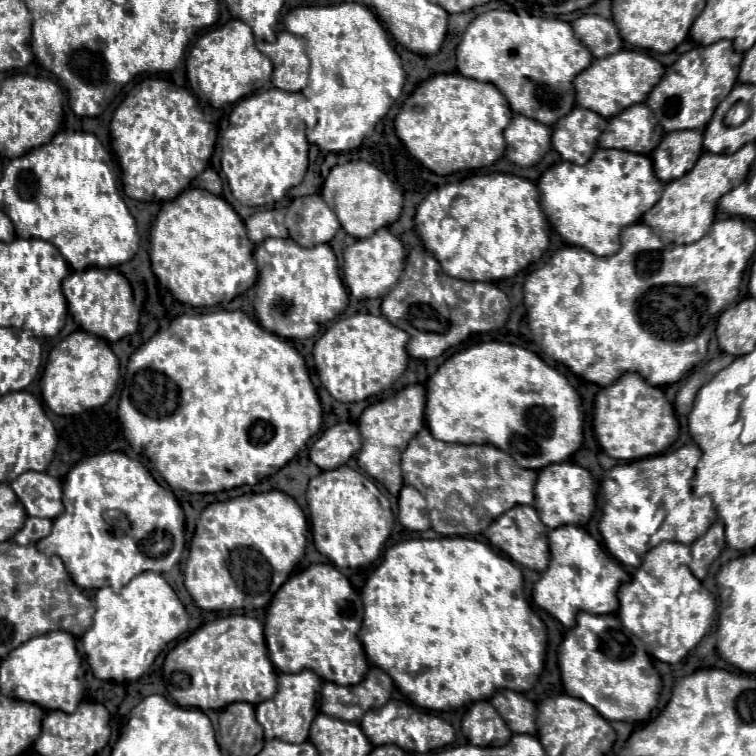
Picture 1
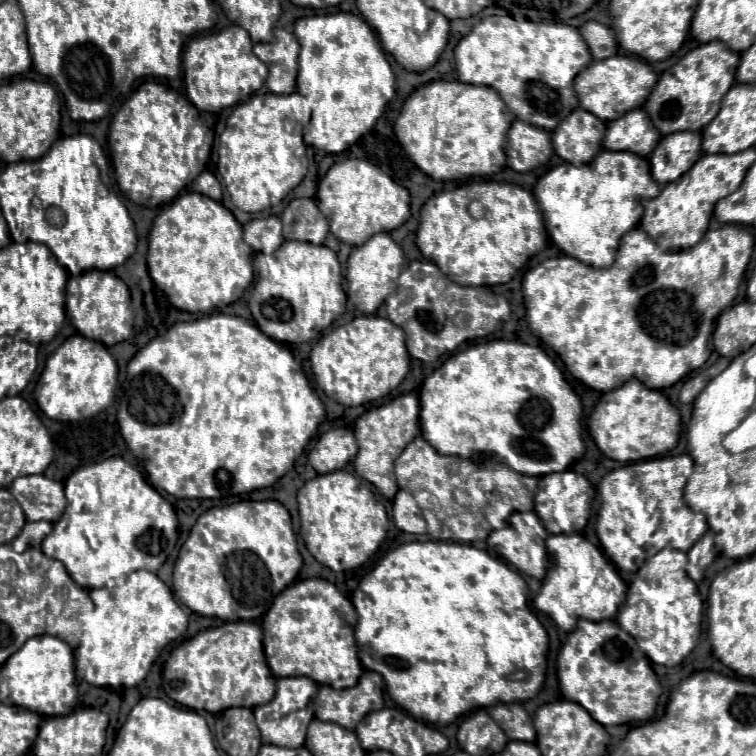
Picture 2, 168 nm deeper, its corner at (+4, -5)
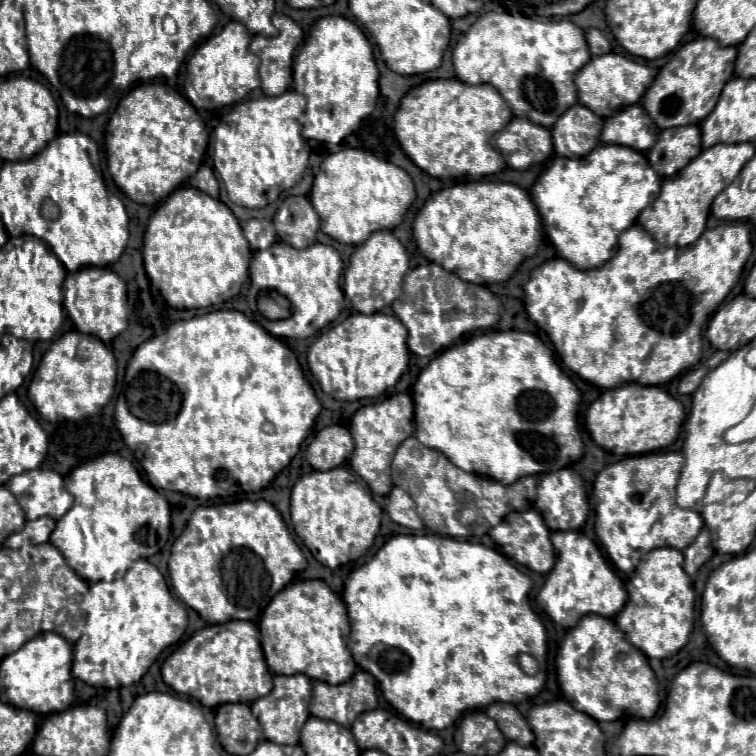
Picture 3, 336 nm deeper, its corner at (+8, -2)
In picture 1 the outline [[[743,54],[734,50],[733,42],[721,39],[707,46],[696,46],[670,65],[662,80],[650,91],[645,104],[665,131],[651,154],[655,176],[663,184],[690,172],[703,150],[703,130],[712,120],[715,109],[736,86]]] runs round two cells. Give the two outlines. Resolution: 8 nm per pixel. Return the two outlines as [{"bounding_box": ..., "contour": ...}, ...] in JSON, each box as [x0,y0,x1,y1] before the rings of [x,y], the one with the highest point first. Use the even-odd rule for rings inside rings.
[{"bounding_box":[645,39,743,132],"contour":[[[721,39],[707,46],[696,46],[670,65],[662,80],[650,91],[645,104],[657,117],[665,132],[700,130],[712,120],[715,109],[736,86],[743,54],[734,50],[733,42]]]},{"bounding_box":[651,130,703,184],"contour":[[[680,130],[665,132],[651,154],[655,176],[663,184],[690,172],[703,153],[703,132]]]}]

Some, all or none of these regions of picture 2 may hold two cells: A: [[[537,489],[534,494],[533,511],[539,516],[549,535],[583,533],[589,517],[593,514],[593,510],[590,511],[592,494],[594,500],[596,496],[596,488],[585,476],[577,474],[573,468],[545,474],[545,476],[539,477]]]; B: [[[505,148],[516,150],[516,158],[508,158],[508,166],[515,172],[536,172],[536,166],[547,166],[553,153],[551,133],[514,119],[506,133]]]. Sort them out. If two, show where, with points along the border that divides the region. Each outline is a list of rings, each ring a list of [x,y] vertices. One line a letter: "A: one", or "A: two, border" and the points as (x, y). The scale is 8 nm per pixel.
A: one
B: one

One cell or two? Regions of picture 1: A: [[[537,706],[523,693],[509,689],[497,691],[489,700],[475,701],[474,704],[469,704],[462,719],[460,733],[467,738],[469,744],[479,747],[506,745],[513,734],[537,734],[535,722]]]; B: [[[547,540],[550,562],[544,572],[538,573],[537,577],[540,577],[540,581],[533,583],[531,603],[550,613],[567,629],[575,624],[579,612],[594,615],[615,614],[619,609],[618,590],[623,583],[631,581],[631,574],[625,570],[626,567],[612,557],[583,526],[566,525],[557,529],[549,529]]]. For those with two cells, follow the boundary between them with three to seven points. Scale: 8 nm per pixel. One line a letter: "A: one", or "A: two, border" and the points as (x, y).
A: two, border (489, 700), (498, 715), (513, 733)
B: one

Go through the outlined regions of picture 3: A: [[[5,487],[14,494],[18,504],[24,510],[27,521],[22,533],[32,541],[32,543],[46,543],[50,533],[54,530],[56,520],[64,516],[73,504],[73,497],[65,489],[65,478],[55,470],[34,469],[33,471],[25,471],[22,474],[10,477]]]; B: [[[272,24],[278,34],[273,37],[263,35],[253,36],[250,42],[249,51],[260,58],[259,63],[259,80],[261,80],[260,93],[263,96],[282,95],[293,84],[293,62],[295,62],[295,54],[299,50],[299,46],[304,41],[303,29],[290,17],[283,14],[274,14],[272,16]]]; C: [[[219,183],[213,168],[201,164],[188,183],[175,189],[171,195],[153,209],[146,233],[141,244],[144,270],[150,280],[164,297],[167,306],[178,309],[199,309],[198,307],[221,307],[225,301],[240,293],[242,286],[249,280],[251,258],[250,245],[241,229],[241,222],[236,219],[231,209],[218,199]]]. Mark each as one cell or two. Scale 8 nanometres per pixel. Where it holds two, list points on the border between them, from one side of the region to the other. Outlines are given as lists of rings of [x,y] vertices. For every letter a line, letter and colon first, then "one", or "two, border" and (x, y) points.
A: two, border (27, 520), (39, 516), (50, 516), (55, 520)
B: one
C: two, border (187, 184), (202, 191), (217, 198)

